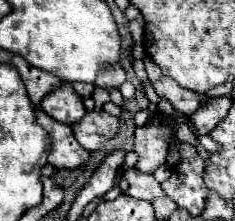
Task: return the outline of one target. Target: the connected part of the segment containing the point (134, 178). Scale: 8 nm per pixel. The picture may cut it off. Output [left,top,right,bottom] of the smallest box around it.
[126,168,164,202]

